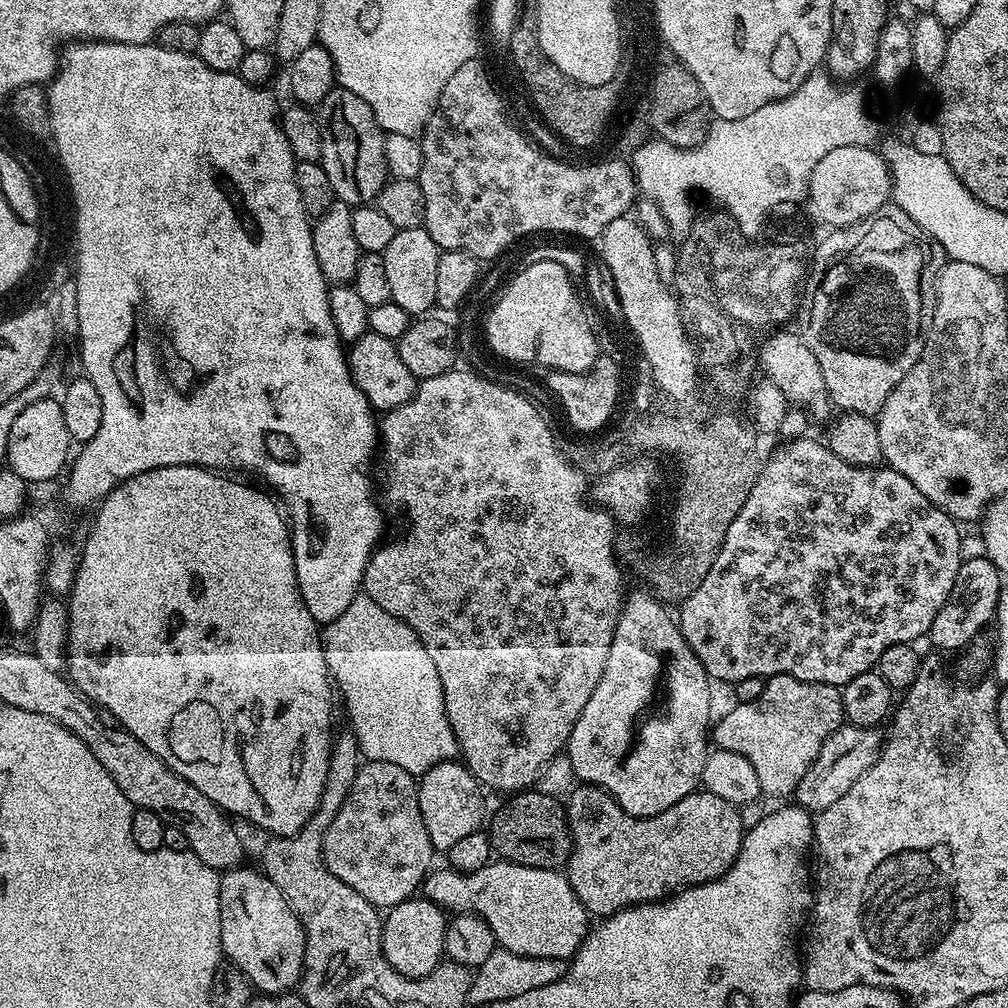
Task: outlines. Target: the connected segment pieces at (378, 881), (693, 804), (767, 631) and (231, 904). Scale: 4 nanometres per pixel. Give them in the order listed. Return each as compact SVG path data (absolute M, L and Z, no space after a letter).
M377 760L361 763L346 802L342 802L334 822L330 822L323 832L324 861L330 874L334 874L334 878L342 878L350 890L358 890L358 894L362 894L362 898L366 898L366 902L373 904L377 910L387 910L398 906L403 900L413 899L421 891L424 878L433 867L434 849L430 834L426 834L426 822L422 822L419 793L417 777L402 770L402 766Z
M581 783L571 789L566 811L568 829L572 831L572 854L568 857L566 875L574 894L578 894L578 902L596 918L607 918L634 904L651 904L683 888L717 880L738 858L746 831L737 805L703 790L691 792L657 816L631 816L610 793L595 784Z
M801 438L781 443L781 448L772 457L763 461L760 476L754 482L749 497L746 498L742 510L734 522L730 522L725 532L720 552L702 584L691 589L688 597L679 605L678 623L684 641L694 650L698 662L708 672L713 681L721 680L728 686L742 682L742 678L755 676L793 676L815 684L834 684L843 686L850 678L858 678L858 674L873 671L882 658L882 650L890 650L895 644L912 644L916 639L927 637L930 626L938 610L946 602L950 590L954 590L954 578L958 578L958 570L962 563L960 557L961 530L957 521L947 516L910 478L898 474L887 466L860 467L838 458L830 451L827 443Z
M248 867L230 868L220 876L220 946L223 955L235 968L242 970L242 974L246 974L246 978L252 983L253 989L257 993L265 996L278 996L281 992L292 992L299 985L300 977L304 974L304 928L300 924L295 910L286 902L282 890L278 890L275 882L270 877L265 876L263 871L256 869L255 872L254 869Z

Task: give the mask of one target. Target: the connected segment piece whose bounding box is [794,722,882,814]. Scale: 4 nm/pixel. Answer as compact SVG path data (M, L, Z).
M847 722L841 724L838 730L834 730L834 734L830 734L830 738L824 740L822 750L818 758L814 758L810 770L802 774L802 782L798 782L794 793L795 803L813 814L834 806L834 802L838 802L838 798L842 798L842 794L846 794L846 790L850 790L850 786L854 786L854 782L858 782L858 778L862 778L862 774L866 774L866 770L870 770L870 766L874 766L880 757L880 731L879 727L863 728Z

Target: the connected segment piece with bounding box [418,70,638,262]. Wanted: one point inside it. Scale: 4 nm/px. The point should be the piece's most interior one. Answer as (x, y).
(483, 187)

